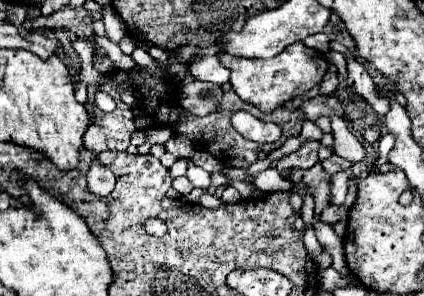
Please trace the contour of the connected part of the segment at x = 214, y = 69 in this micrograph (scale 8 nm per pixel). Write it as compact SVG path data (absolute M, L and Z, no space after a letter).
M202 56L200 60L192 62L190 74L196 80L212 82L212 84L226 84L230 78L230 72L220 64L220 60L216 56Z

